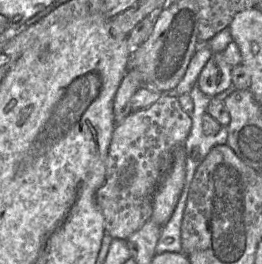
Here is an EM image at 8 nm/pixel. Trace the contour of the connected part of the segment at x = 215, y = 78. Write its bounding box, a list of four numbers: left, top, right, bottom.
[197,52,232,97]

